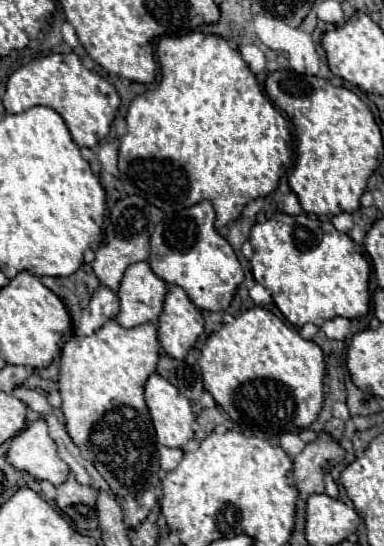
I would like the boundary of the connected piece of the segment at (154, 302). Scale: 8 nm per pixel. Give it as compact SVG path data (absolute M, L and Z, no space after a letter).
M149 262L131 264L125 270L119 294L119 314L115 320L125 328L135 328L141 324L155 324L167 294L167 282L161 280L149 266Z

